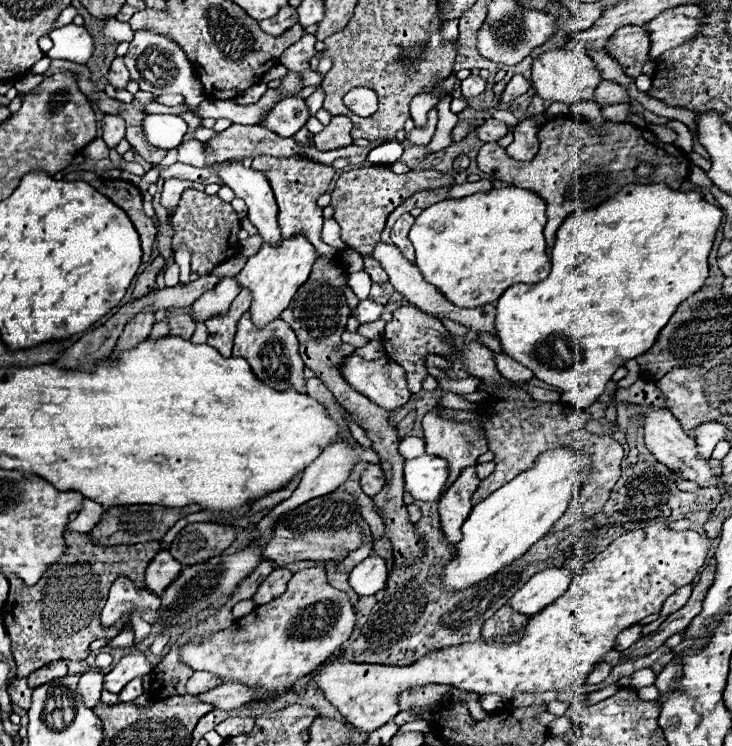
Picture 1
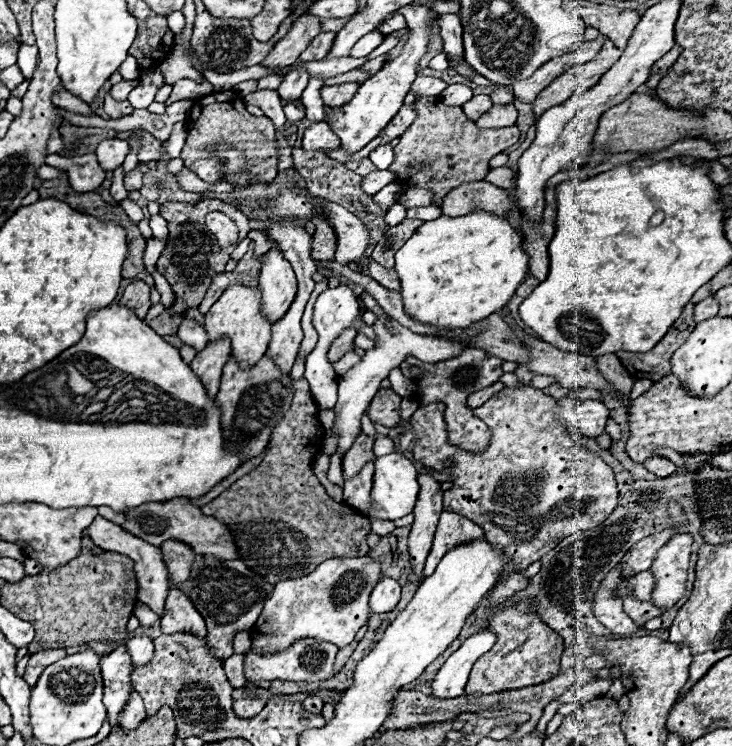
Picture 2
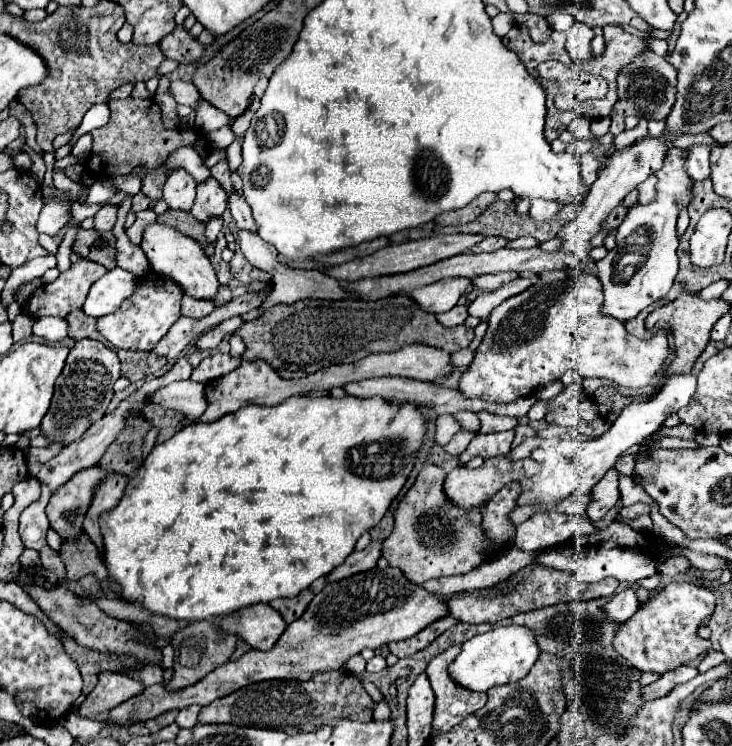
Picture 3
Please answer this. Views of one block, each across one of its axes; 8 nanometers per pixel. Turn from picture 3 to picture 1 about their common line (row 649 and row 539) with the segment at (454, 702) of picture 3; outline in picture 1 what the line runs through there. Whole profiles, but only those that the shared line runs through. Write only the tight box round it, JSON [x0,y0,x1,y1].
[438,464,480,544]

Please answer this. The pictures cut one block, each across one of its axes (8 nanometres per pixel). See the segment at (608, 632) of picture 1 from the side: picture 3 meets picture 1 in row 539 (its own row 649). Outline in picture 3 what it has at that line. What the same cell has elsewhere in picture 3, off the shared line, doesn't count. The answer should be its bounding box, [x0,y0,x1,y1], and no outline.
[616,582,716,674]

